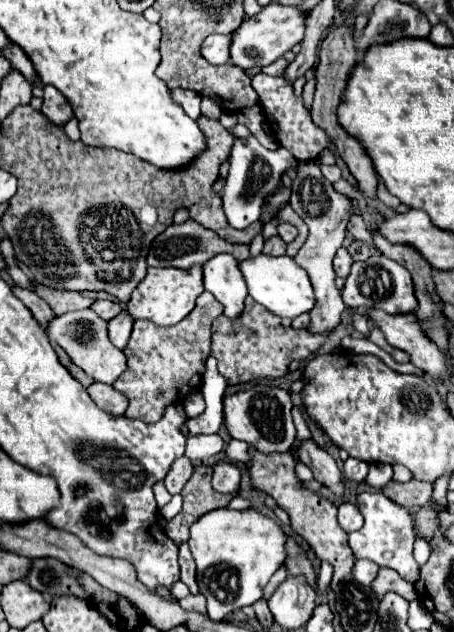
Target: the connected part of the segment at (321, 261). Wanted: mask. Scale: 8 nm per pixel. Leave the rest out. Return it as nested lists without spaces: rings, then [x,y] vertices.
[[[316,160],[298,164],[298,176],[292,182],[290,206],[310,228],[310,236],[304,242],[304,246],[298,250],[298,254],[294,256],[294,262],[308,272],[310,282],[314,286],[314,294],[316,294],[316,306],[310,310],[310,316],[312,316],[310,330],[312,332],[324,332],[324,330],[336,328],[340,324],[340,316],[346,308],[346,304],[342,302],[342,294],[334,284],[336,274],[332,268],[332,260],[334,260],[336,250],[342,246],[346,222],[356,208],[342,194],[338,194],[332,188],[332,184],[322,176],[320,164]]]

